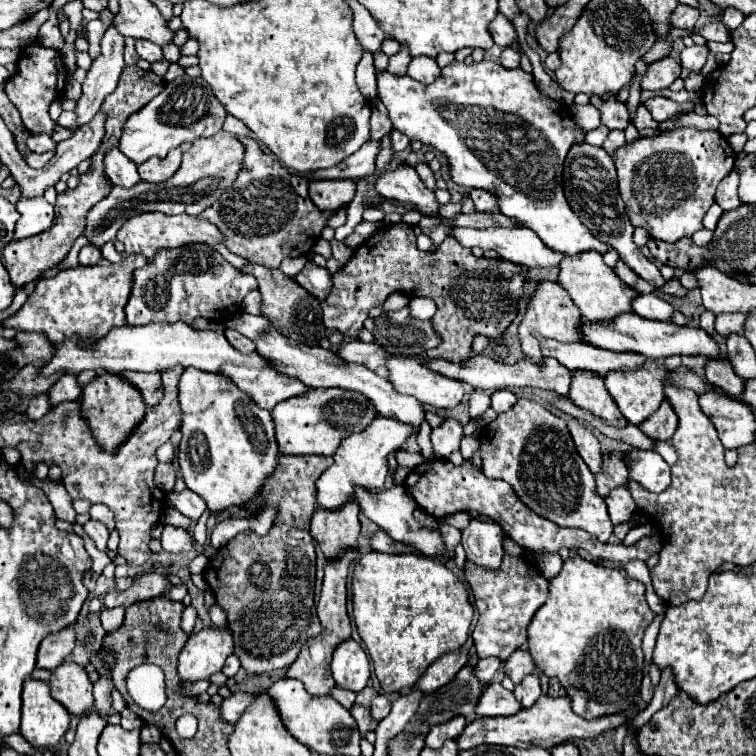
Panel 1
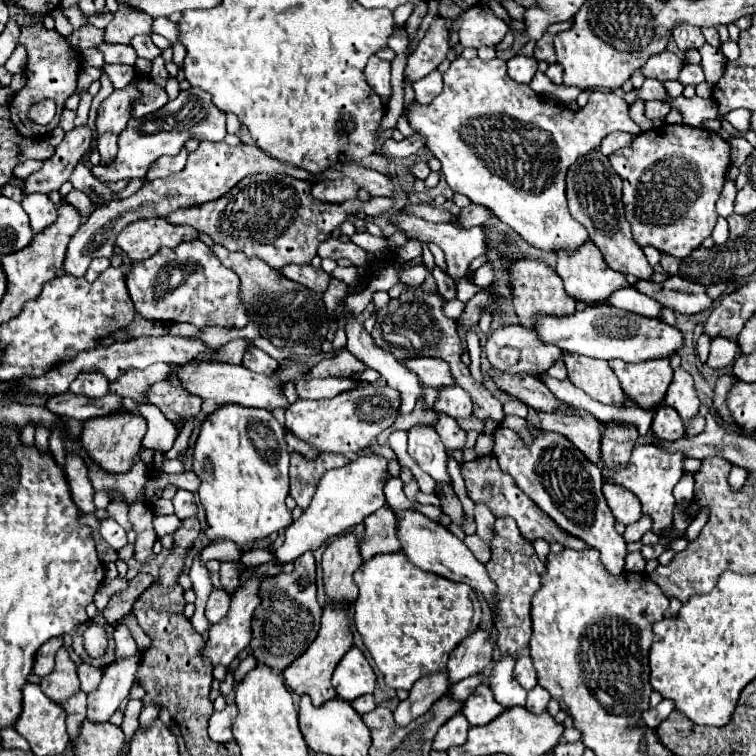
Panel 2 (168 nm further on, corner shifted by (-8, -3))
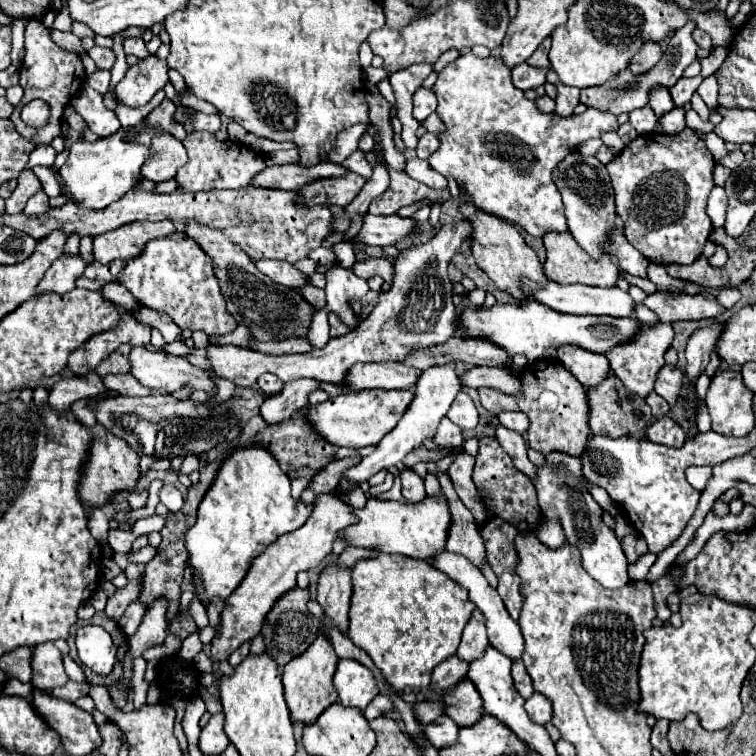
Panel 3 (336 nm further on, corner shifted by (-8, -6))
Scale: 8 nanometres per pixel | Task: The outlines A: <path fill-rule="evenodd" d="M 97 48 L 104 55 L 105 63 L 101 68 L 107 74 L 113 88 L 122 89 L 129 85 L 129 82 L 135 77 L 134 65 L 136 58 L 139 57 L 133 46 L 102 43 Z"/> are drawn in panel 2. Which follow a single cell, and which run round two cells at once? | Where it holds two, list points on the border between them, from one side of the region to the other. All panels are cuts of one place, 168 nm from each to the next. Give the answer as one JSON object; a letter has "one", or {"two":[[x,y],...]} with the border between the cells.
{"A":{"two":[[105,63],[117,62],[133,66]]}}

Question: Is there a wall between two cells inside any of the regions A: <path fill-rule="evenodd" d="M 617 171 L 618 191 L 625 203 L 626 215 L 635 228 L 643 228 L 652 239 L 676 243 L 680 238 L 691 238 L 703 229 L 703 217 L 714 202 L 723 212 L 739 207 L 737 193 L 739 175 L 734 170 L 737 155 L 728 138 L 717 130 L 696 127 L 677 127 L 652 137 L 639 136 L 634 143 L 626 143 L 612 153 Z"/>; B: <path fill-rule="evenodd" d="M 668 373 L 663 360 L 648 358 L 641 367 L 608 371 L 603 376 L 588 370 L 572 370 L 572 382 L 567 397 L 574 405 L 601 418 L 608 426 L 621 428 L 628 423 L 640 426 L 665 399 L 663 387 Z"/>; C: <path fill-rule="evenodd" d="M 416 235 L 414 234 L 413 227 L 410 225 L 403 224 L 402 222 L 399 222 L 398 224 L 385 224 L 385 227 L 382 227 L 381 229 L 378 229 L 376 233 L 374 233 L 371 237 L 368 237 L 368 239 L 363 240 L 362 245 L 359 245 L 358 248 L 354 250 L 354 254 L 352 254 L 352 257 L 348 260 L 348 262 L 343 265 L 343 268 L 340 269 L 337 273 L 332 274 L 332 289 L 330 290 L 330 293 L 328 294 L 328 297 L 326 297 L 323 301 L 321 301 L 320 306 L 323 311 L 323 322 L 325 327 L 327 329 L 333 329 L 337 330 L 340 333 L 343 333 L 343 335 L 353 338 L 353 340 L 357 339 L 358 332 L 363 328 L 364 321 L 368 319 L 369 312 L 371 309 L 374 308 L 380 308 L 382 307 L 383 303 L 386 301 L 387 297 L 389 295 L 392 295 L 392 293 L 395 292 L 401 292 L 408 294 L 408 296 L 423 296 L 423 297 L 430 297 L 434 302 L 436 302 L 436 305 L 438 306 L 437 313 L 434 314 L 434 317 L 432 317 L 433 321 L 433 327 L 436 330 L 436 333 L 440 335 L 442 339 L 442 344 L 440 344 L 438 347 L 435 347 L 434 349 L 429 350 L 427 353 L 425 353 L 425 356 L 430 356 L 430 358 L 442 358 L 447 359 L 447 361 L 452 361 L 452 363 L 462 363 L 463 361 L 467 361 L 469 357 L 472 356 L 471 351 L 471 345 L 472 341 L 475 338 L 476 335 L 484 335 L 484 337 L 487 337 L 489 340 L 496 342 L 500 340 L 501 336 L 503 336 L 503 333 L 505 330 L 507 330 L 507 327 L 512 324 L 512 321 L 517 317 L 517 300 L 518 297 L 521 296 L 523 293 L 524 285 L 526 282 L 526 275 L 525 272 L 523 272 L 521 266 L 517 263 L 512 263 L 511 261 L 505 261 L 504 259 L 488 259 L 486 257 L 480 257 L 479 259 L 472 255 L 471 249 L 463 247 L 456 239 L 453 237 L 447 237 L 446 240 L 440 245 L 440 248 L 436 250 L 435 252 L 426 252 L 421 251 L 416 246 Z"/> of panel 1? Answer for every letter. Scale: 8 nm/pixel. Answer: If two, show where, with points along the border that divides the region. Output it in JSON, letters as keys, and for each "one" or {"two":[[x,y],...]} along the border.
{"A":{"two":[[733,170],[716,187],[714,193],[715,201]]},"B":{"two":[[603,376],[605,389],[613,399],[619,412],[628,422]]},"C":"one"}

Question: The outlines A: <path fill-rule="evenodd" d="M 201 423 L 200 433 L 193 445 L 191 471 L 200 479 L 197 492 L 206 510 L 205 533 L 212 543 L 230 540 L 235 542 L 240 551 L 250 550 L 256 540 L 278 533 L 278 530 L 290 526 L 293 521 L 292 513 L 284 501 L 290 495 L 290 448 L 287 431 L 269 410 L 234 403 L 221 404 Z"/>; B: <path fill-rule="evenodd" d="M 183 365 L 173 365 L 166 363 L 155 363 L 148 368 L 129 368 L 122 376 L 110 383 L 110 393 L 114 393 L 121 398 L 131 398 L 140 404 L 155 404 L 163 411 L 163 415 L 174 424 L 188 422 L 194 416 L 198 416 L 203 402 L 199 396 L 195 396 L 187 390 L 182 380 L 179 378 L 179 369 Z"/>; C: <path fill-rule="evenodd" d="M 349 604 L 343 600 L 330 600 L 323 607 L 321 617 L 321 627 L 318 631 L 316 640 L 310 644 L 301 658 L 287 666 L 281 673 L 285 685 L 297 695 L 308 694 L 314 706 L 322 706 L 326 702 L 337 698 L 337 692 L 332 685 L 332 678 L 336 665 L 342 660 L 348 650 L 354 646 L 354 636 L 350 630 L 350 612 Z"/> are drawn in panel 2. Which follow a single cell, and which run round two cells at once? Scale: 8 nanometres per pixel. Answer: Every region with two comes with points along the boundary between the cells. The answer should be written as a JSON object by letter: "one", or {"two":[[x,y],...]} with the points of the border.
{"A":"one","B":{"two":[[172,366],[170,372],[148,390],[147,398],[149,402]]},"C":"one"}

